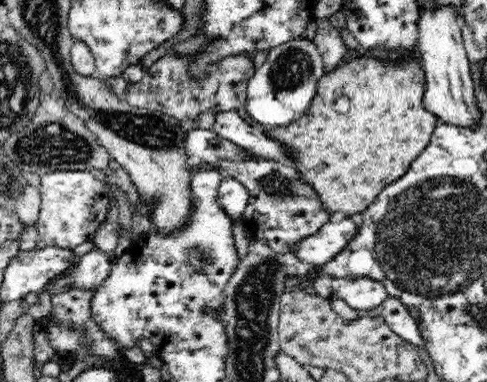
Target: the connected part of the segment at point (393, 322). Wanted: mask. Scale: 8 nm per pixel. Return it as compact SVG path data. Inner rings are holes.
M387 296L382 305L382 317L393 332L399 333L405 340L411 341L412 345L417 348L425 344L417 321L411 316L405 303L394 296Z

